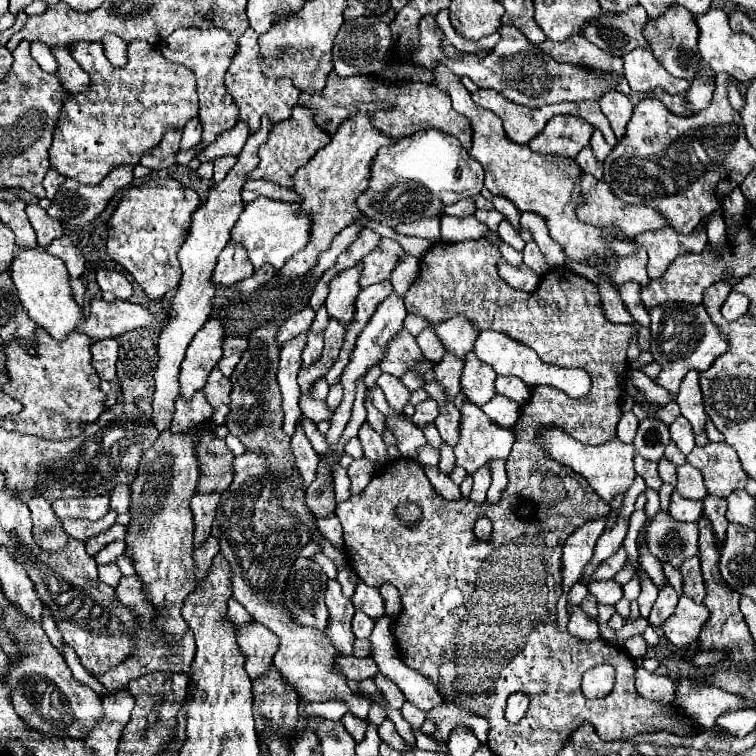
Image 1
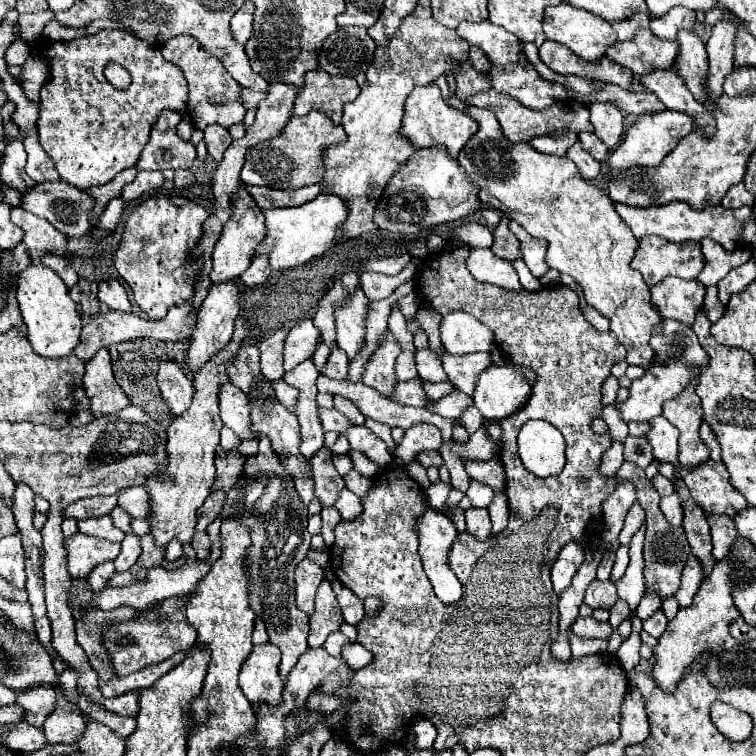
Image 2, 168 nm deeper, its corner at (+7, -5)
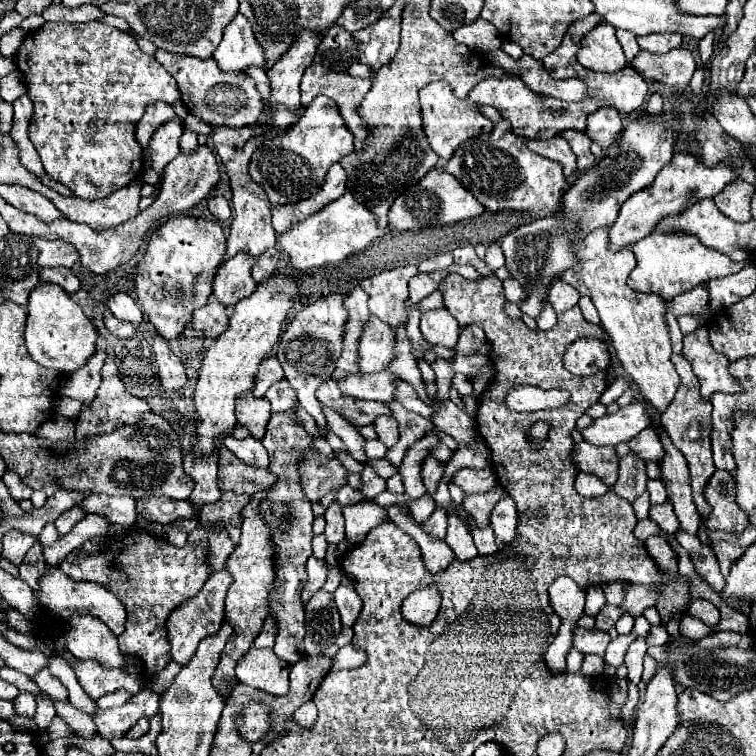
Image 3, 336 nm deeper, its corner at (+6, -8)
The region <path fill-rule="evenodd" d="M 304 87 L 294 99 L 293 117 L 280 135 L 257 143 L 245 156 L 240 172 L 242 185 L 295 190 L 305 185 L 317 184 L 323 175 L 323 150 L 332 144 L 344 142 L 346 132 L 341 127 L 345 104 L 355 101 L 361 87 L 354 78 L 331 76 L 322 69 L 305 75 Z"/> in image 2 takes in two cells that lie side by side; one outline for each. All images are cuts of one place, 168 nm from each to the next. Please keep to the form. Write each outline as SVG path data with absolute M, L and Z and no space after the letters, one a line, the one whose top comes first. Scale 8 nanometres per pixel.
M322 69L309 71L304 82L304 87L294 99L293 116L322 110L336 125L341 125L345 104L355 101L361 93L361 87L354 78L331 76Z
M313 110L303 116L293 116L280 135L248 149L240 172L241 184L283 190L295 190L305 185L317 184L323 175L323 150L346 139L343 127L332 123L322 110Z

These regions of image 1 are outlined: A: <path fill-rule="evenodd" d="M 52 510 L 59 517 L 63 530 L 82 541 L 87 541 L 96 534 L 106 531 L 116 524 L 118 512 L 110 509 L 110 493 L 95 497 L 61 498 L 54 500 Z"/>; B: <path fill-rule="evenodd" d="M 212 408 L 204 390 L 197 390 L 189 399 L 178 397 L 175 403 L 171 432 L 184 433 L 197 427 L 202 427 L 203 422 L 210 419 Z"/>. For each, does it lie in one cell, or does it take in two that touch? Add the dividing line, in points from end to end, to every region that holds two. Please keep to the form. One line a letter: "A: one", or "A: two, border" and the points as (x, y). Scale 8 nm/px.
A: two, border (109, 508), (102, 517), (95, 520), (82, 517), (63, 517), (60, 519)
B: one

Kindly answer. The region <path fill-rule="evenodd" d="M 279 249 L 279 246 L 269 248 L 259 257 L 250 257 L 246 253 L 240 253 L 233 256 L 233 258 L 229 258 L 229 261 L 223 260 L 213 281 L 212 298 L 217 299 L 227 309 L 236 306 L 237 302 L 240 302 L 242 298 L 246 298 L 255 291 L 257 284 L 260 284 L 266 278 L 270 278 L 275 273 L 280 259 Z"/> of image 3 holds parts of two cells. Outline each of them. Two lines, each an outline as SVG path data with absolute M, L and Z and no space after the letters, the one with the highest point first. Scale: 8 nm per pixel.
M279 246L269 248L266 252L259 255L257 263L254 263L252 269L252 277L256 284L270 278L276 271L276 266L280 259Z
M236 254L229 261L222 261L212 285L212 298L221 302L227 309L236 306L242 298L246 298L257 286L252 277L254 263L258 257Z

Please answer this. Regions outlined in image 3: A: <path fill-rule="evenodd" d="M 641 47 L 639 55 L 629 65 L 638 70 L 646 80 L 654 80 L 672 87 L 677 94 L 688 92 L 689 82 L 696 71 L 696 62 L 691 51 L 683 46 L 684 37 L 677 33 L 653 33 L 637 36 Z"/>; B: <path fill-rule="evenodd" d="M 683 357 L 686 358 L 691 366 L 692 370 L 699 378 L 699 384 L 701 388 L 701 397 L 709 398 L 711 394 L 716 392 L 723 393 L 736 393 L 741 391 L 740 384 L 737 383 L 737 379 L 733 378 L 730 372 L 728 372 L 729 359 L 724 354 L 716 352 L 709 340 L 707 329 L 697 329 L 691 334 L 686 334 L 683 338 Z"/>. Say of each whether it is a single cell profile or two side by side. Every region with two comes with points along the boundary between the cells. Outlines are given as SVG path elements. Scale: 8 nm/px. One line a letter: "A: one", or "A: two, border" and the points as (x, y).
A: two, border (682, 46), (674, 47), (664, 53), (651, 53), (644, 49), (641, 50)
B: one

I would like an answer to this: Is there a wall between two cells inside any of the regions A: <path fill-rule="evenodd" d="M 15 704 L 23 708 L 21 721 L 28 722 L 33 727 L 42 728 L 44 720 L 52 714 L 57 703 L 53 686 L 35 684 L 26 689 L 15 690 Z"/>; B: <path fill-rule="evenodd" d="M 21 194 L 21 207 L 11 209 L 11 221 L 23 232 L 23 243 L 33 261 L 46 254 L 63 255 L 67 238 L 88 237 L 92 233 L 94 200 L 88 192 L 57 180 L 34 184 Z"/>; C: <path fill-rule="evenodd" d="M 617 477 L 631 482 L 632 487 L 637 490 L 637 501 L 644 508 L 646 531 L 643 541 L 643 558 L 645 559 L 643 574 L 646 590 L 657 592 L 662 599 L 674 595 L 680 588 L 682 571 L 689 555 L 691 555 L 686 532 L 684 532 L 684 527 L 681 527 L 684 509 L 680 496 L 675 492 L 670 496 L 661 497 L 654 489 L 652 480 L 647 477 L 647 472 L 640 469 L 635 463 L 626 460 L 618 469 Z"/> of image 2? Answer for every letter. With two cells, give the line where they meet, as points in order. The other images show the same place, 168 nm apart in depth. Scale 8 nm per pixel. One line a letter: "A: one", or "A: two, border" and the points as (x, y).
A: one
B: two, border (21, 205), (24, 209), (45, 218), (67, 237)
C: two, border (661, 497), (658, 505), (663, 517), (669, 524), (680, 527)

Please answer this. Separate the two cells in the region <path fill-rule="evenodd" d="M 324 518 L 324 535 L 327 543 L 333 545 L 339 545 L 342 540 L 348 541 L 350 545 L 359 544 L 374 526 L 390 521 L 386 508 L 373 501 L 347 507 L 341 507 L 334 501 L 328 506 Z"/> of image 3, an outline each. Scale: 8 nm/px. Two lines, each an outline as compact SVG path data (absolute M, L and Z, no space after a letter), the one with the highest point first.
M336 501L328 506L324 518L326 522L324 535L327 537L327 543L339 545L342 540L346 540L342 507Z
M373 501L342 507L342 514L345 521L346 541L350 545L361 543L374 526L390 521L386 508Z

